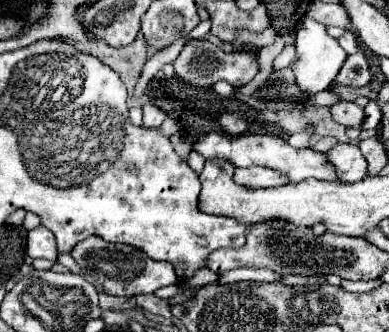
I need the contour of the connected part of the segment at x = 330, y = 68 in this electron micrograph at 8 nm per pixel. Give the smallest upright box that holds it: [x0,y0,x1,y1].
[291,18,347,94]

